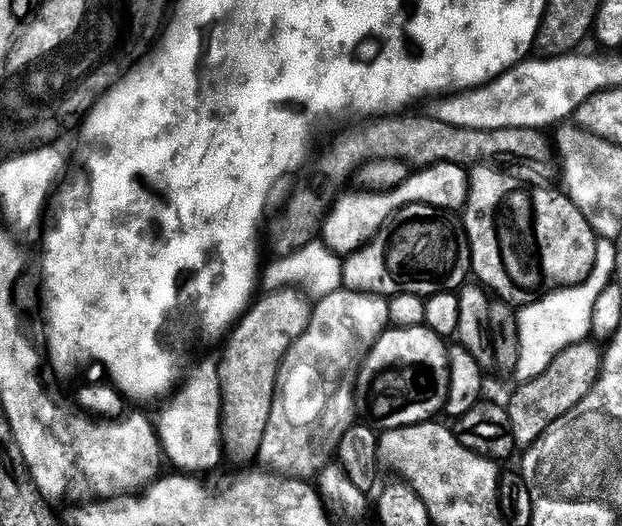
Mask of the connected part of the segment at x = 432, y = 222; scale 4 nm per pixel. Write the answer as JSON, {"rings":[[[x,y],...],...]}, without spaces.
{"rings":[[[413,203],[407,207],[398,208],[368,243],[365,243],[358,251],[345,256],[342,269],[342,286],[348,291],[364,291],[369,295],[383,297],[400,293],[429,297],[441,291],[457,292],[466,286],[468,276],[472,271],[470,242],[464,234],[463,220],[455,212],[423,203]]]}

